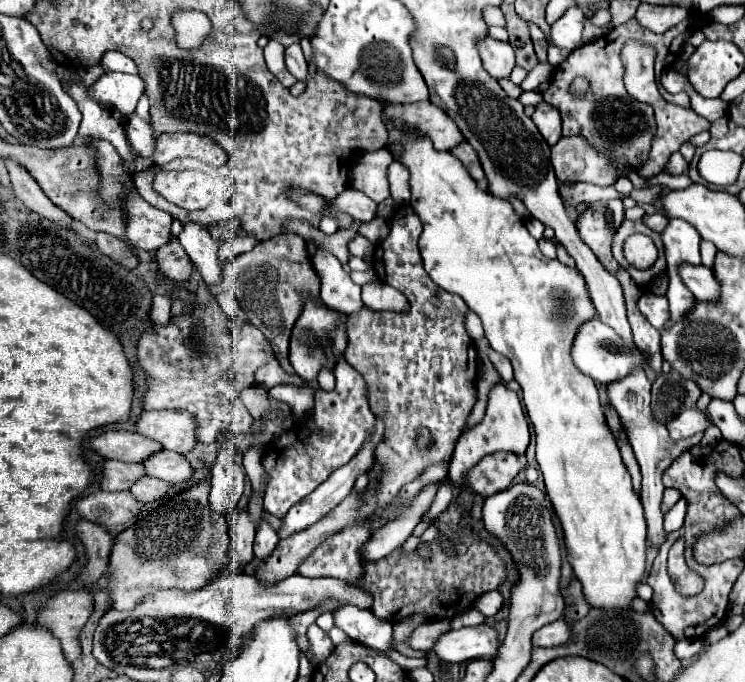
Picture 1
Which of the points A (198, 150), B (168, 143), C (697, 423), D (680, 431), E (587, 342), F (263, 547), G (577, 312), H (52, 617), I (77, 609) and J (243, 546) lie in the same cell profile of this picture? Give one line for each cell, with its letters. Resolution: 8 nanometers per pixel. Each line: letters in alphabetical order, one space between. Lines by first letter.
A B
C D
E
F
G
H I
J

